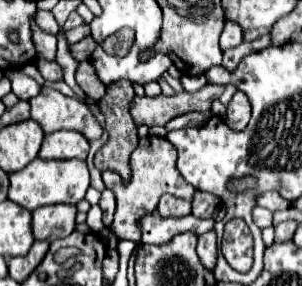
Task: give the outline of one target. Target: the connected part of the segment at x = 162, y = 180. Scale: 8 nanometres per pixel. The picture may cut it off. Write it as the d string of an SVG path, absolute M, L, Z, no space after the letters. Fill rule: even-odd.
M158 136L142 138L138 148L130 156L130 168L132 168L132 176L130 176L128 182L124 182L116 172L102 172L102 180L104 180L106 188L110 188L116 196L116 214L114 214L110 230L118 238L132 240L132 242L138 244L140 238L142 238L140 220L146 214L152 214L156 210L162 194L172 194L176 198L192 202L196 190L194 190L192 184L186 184L186 180L178 172L178 168L176 168L176 148L166 138L158 138Z

